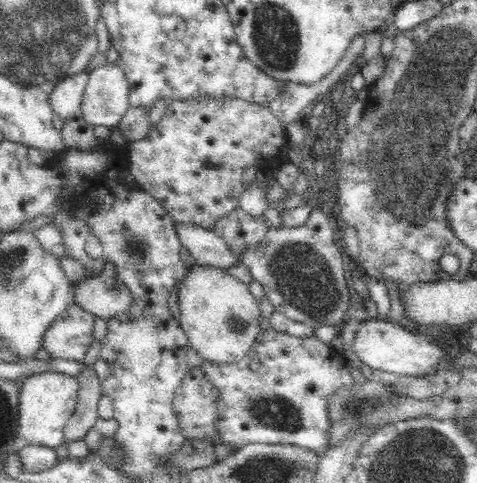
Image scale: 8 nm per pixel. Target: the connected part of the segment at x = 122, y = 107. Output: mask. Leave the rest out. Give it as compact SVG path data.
M102 63L89 72L89 80L82 93L80 106L87 126L117 126L130 105L128 81L121 66Z

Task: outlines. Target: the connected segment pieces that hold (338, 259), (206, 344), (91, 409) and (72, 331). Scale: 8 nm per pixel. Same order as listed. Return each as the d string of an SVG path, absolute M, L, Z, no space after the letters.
M320 204L310 208L310 216L304 226L268 228L254 246L243 247L241 262L249 268L253 279L262 285L275 312L314 330L322 325L339 328L347 320L347 312L351 308L351 271L347 256L335 243L334 235L339 230L336 223Z
M190 264L177 281L178 308L176 313L183 332L189 339L189 347L206 362L238 362L250 351L258 338L260 328L259 300L250 294L248 284L240 282L236 276L228 274L222 267L214 265Z
M84 366L82 374L76 380L79 383L77 403L74 412L62 427L62 435L64 435L64 444L66 445L69 445L70 442L83 440L98 420L96 407L101 392L94 373L94 366Z
M72 302L46 332L43 348L54 359L83 363L94 341L94 316Z

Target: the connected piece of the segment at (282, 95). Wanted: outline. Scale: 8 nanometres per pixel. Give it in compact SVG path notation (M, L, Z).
M364 36L354 38L352 44L345 50L346 54L342 60L336 64L336 68L327 74L324 80L319 80L312 86L281 81L279 91L274 95L274 98L270 98L267 105L269 110L274 113L274 117L278 118L284 127L292 122L300 121L300 118L304 119L316 96L327 92L330 87L336 85L343 74L349 73L348 70L352 68L352 62L356 56L363 54L364 42Z

